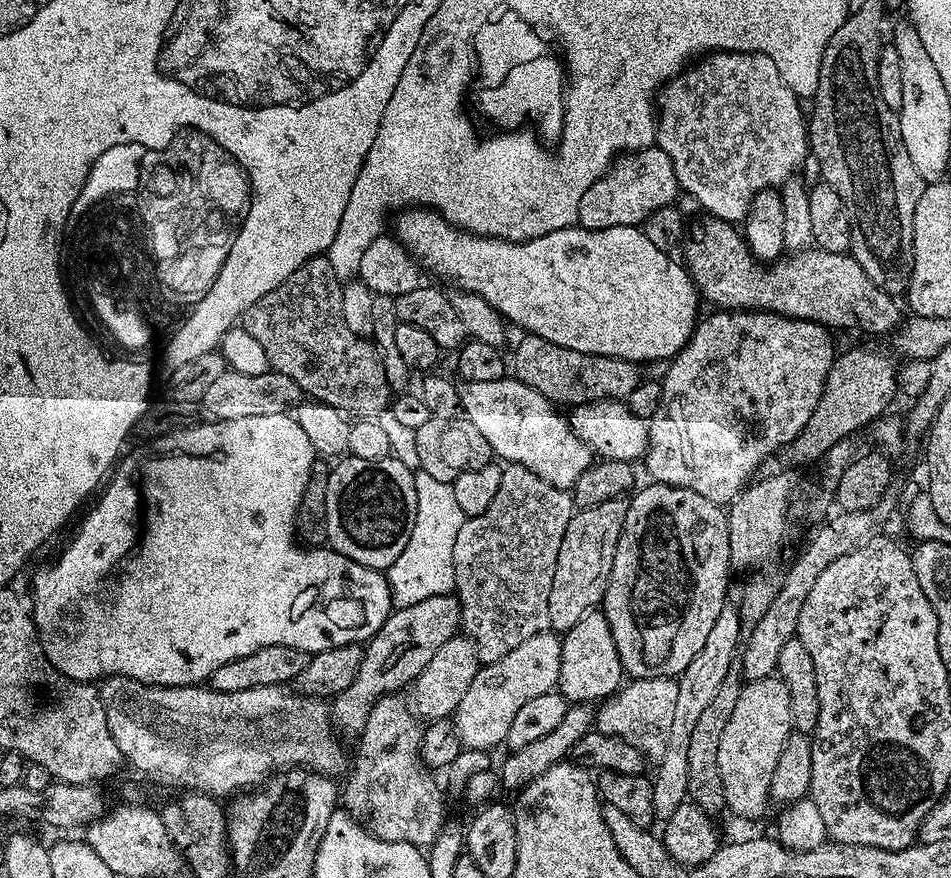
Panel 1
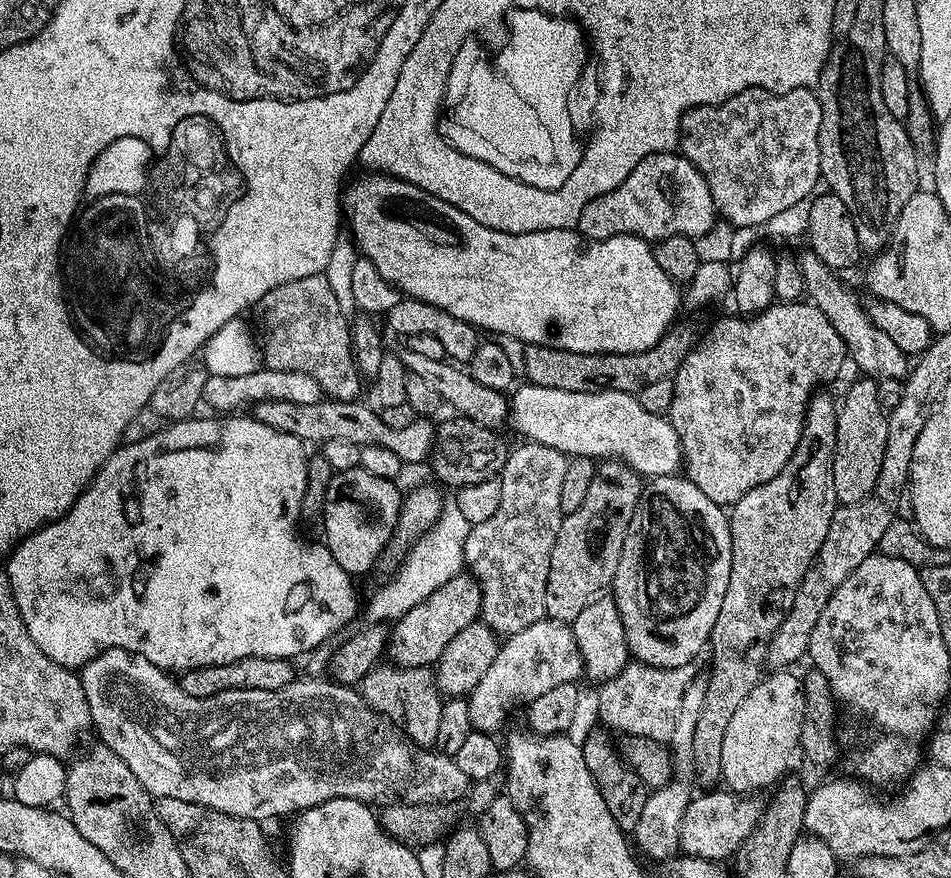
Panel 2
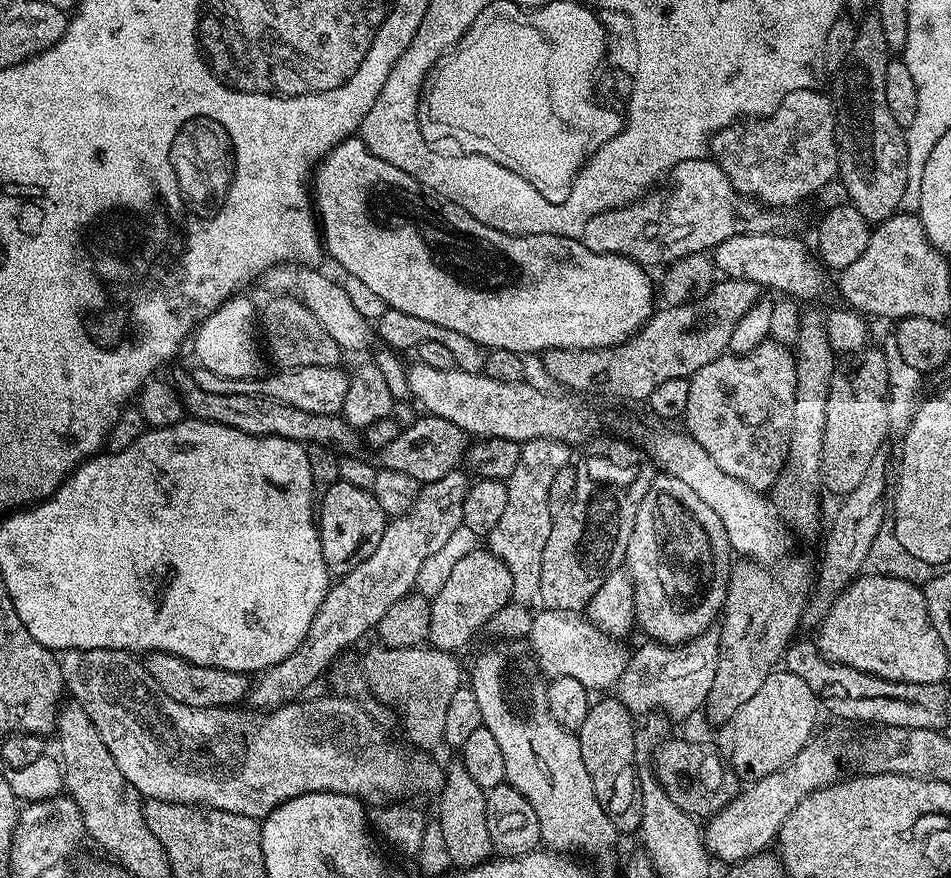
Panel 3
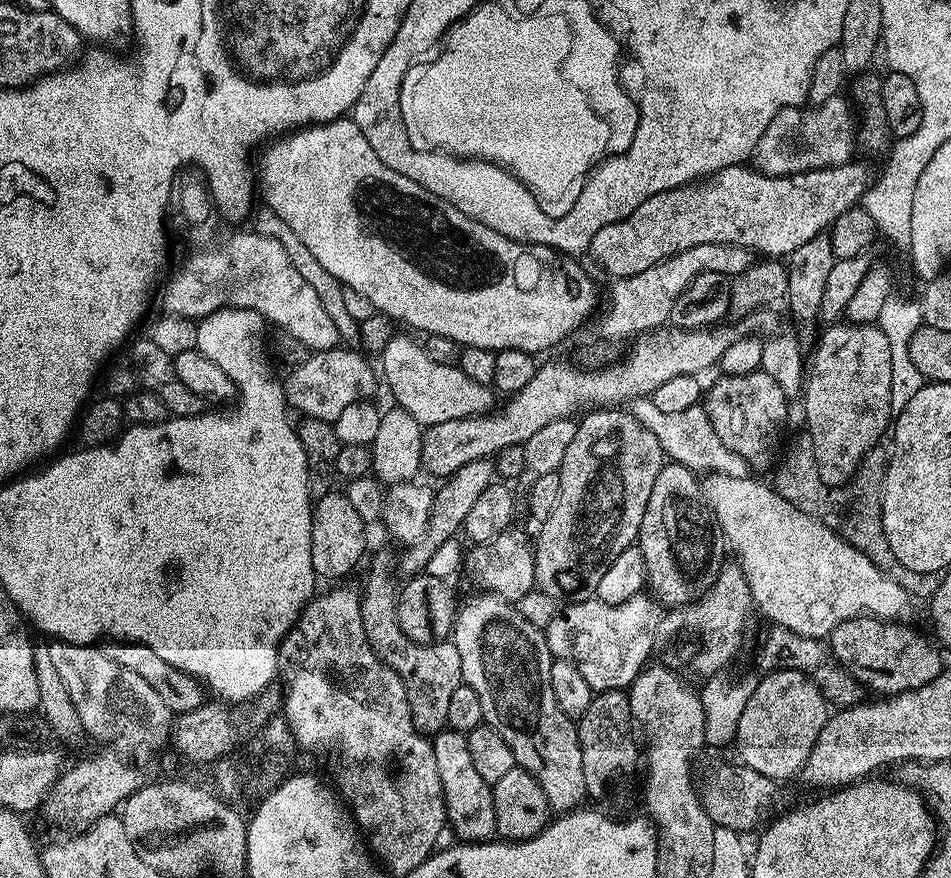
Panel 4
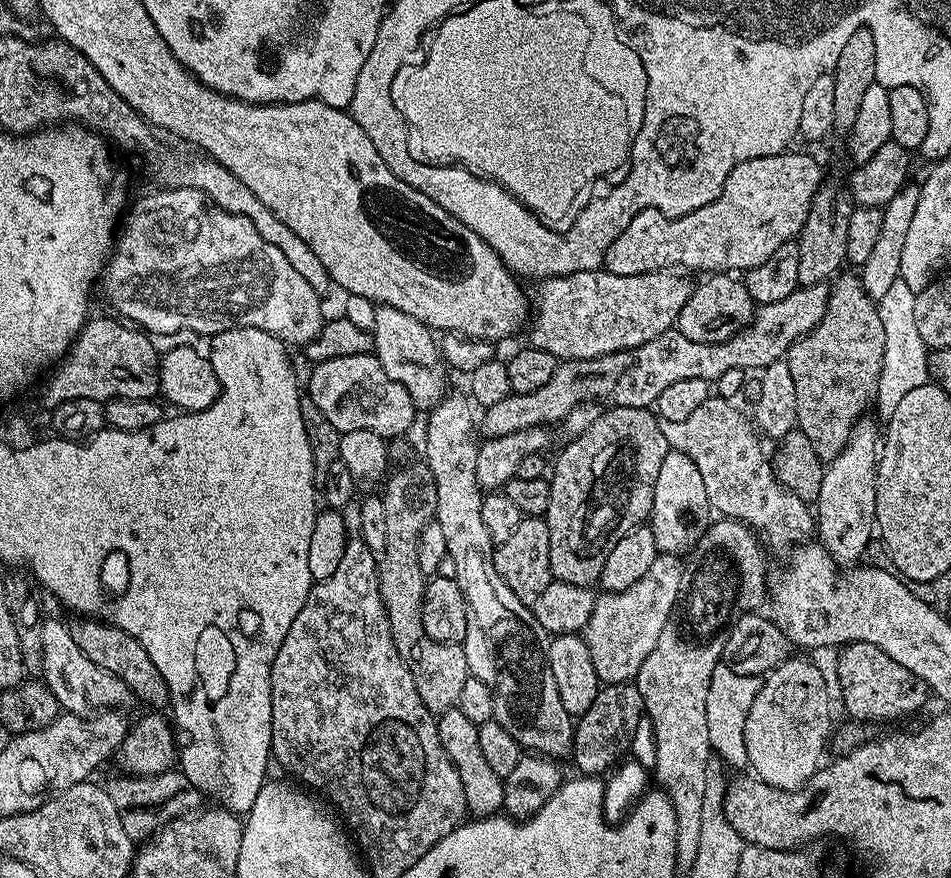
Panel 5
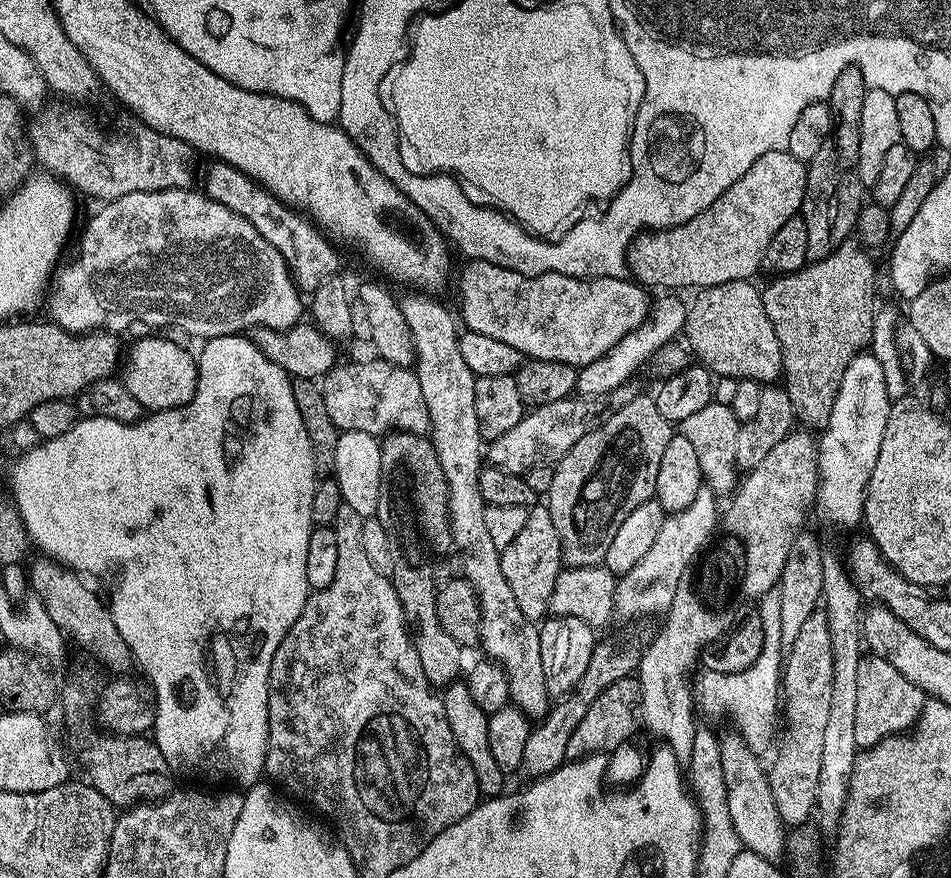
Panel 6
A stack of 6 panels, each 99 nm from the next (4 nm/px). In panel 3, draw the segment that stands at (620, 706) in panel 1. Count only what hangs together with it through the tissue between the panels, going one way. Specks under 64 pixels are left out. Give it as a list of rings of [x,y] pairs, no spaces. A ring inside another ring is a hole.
[[[716,630],[706,631],[685,644],[675,646],[644,642],[637,652],[631,653],[614,695],[637,717],[663,714],[672,720],[684,720],[703,709],[710,685],[714,682],[714,673],[718,670],[719,649],[720,634]]]

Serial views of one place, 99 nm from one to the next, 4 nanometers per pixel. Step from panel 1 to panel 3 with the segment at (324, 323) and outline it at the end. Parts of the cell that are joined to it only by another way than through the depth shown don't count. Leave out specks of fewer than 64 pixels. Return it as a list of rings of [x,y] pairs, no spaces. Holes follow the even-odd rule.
[[[276,294],[271,299],[273,300],[259,313],[258,328],[262,333],[262,344],[268,347],[277,369],[301,368],[311,364],[335,368],[341,363],[341,348],[335,344],[330,334],[322,328],[322,323],[318,322],[318,318],[300,299],[287,294]]]

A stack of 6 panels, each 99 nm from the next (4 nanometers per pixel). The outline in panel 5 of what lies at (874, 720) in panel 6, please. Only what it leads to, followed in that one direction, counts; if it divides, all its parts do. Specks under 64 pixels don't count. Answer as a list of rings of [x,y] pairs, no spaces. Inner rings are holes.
[[[853,640],[850,644],[845,644],[839,649],[840,657],[836,660],[836,676],[840,679],[840,696],[844,699],[844,708],[849,712],[851,719],[856,722],[869,722],[868,720],[896,720],[899,716],[906,716],[910,712],[916,712],[923,706],[927,700],[930,700],[930,693],[926,682],[922,682],[922,678],[918,678],[914,674],[910,674],[910,670],[906,670],[906,666],[902,666],[898,662],[894,662],[894,658],[890,658],[890,654],[886,654],[882,650],[878,650],[878,646],[870,646],[870,642],[858,642]]]

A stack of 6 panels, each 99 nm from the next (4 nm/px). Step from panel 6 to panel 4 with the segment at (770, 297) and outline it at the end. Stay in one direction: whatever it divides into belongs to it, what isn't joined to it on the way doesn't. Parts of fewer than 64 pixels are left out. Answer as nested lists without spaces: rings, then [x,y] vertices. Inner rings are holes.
[[[832,322],[820,336],[816,349],[806,360],[803,382],[804,420],[813,443],[818,475],[831,490],[838,490],[851,481],[871,447],[881,443],[893,423],[891,410],[891,350],[889,339],[876,324]]]

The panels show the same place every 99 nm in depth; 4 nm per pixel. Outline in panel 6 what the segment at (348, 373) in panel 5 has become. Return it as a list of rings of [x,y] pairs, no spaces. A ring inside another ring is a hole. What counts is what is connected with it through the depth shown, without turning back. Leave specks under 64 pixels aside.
[[[379,358],[364,360],[361,364],[337,363],[323,377],[322,387],[326,411],[340,432],[365,432],[377,438],[399,430],[425,435],[430,429],[430,410],[426,408],[426,397],[422,394],[422,386],[418,382],[415,371],[402,364],[391,364]]]

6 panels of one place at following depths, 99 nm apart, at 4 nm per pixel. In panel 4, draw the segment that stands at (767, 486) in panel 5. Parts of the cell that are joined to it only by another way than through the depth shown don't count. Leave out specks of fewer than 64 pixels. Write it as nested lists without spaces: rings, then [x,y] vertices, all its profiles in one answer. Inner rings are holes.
[[[643,396],[631,401],[630,411],[635,420],[642,422],[642,426],[646,426],[646,430],[650,430],[654,438],[658,438],[658,446],[662,446],[665,457],[671,463],[686,466],[697,474],[745,477],[749,475],[747,462],[725,446],[718,434],[714,434],[714,426],[710,426],[710,418],[700,404],[690,406],[690,410],[681,410],[678,414],[665,414],[658,410],[658,406],[654,406],[649,397]]]

